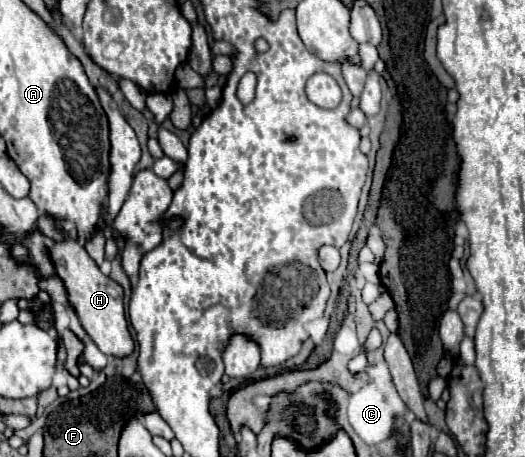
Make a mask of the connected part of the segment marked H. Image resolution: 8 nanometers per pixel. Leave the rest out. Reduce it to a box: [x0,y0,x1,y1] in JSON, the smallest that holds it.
[50,239,136,357]

